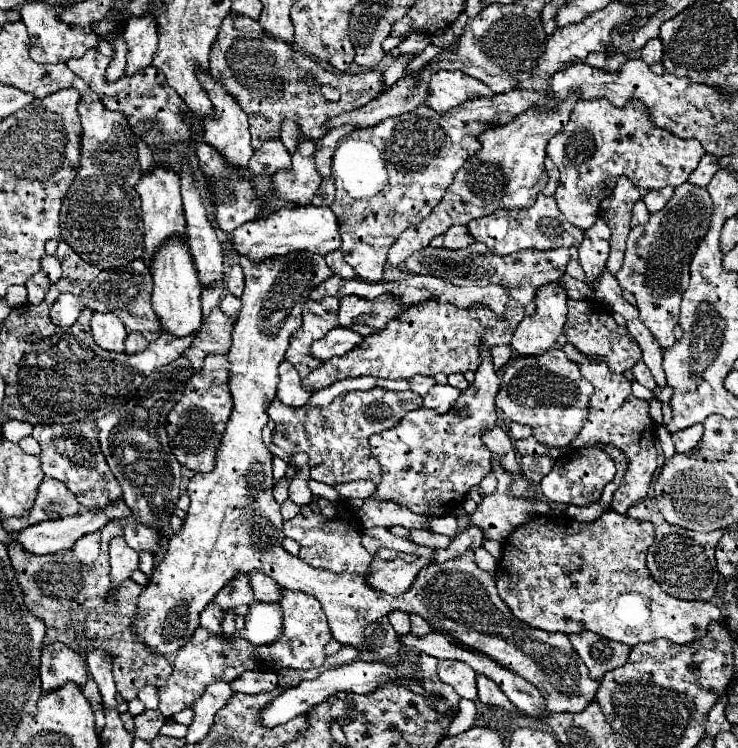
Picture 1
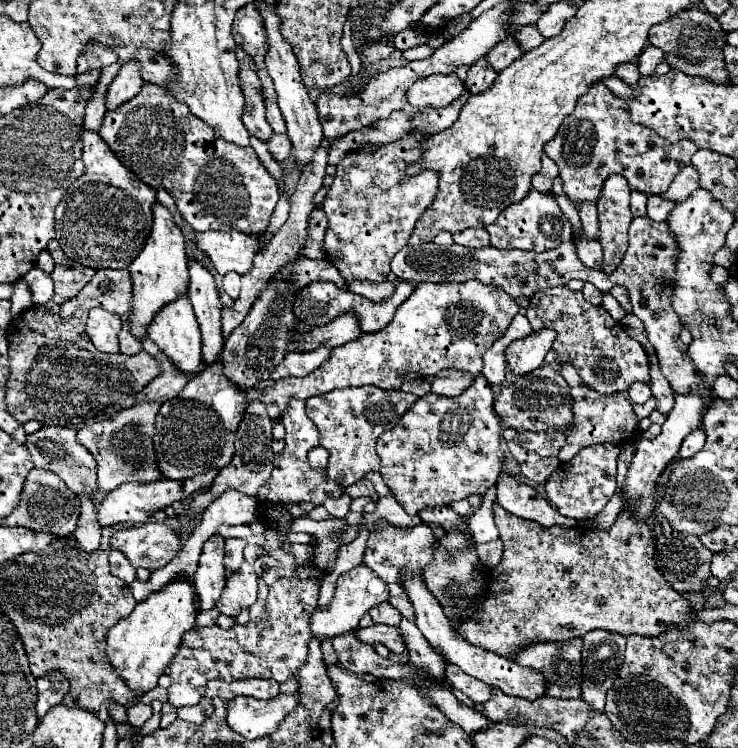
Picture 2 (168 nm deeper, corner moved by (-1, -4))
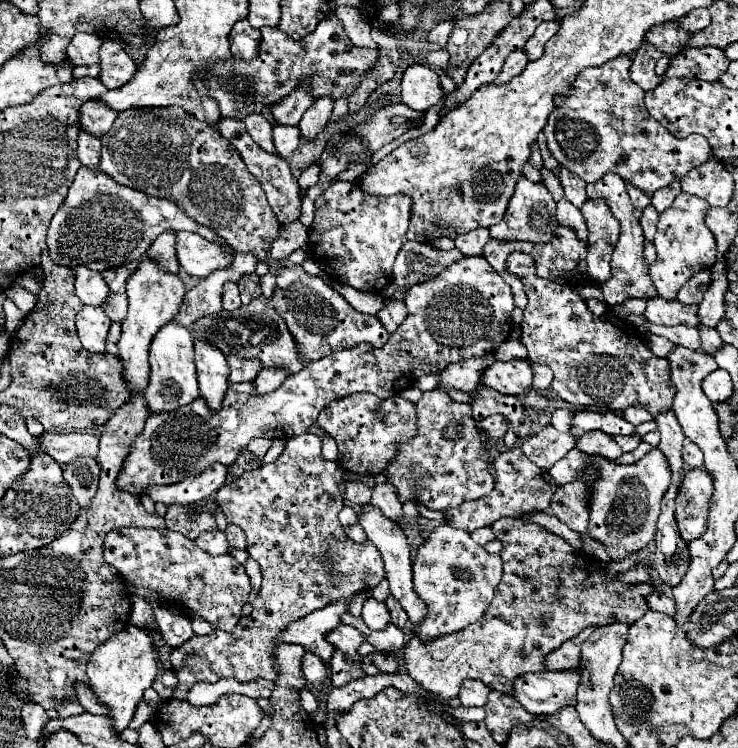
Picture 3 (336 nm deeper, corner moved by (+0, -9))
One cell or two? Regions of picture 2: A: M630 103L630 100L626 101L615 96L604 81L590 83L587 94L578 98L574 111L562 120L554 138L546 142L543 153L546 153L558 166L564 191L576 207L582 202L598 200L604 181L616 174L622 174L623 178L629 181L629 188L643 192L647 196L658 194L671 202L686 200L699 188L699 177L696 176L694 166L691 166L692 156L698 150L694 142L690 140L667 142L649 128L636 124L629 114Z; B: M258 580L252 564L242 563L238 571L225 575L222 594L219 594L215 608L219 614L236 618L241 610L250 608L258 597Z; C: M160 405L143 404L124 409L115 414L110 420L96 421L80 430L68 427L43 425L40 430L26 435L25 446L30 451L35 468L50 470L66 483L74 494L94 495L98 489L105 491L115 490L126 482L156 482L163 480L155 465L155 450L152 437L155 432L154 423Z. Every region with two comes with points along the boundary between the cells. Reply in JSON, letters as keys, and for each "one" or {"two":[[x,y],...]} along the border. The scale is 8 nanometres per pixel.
{"A":{"two":[[690,165],[685,165],[674,176],[669,186],[660,194]]},"B":"one","C":{"two":[[77,430],[75,432],[75,439],[96,462],[96,483],[98,488]]}}

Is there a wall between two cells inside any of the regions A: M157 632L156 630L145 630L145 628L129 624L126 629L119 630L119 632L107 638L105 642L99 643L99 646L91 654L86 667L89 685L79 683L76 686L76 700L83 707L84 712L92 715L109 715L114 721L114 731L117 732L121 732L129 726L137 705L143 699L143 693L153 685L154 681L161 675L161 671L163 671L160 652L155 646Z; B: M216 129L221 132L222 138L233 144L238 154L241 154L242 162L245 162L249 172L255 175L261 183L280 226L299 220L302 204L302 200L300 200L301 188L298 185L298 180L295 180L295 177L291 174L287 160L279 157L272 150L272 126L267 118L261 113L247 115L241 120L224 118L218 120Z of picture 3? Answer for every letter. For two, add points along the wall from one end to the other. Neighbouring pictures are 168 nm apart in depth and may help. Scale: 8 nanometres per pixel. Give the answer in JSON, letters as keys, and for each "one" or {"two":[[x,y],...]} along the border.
{"A":{"two":[[88,685],[109,708],[109,714]]},"B":{"two":[[240,120],[246,132],[262,149],[271,150]]}}

